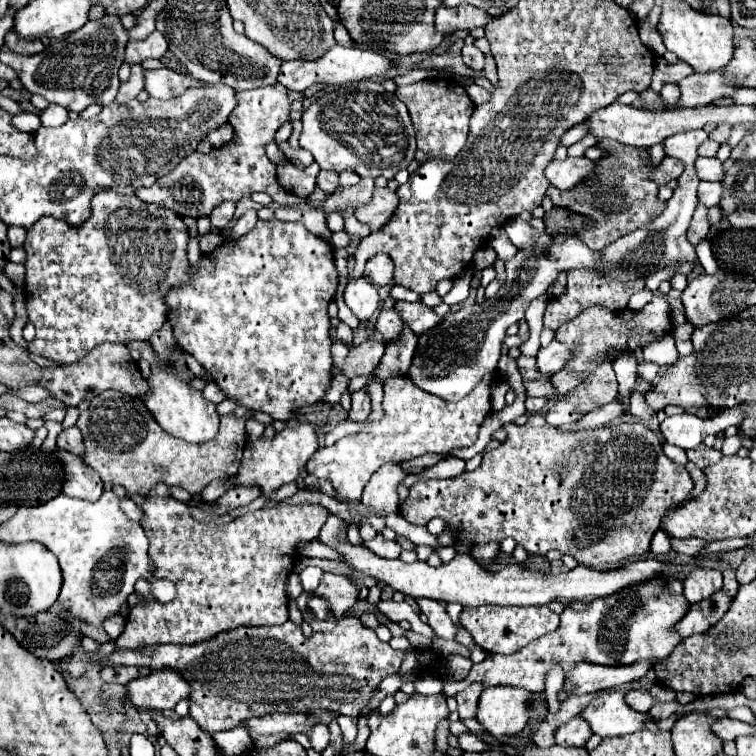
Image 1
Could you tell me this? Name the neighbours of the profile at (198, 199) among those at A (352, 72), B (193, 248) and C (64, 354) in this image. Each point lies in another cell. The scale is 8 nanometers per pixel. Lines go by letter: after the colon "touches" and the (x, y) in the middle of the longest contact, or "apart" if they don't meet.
A: touches (283, 85)
B: apart
C: touches (159, 205)

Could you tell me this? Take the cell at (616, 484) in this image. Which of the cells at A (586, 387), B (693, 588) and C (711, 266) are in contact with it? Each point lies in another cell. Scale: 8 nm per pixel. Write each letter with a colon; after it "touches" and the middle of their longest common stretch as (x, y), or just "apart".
A: touches (552, 424)
B: apart
C: apart

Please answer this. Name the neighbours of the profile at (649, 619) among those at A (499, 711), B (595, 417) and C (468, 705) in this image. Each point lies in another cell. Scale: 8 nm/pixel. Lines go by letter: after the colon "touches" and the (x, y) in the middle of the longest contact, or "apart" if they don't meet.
A: touches (502, 684)
B: apart
C: touches (468, 684)

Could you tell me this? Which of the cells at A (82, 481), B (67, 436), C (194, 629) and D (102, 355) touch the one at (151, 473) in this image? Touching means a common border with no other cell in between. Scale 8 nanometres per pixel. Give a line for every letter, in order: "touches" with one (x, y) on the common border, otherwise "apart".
A: touches (92, 469)
B: touches (82, 438)
C: touches (155, 484)
D: touches (117, 391)

